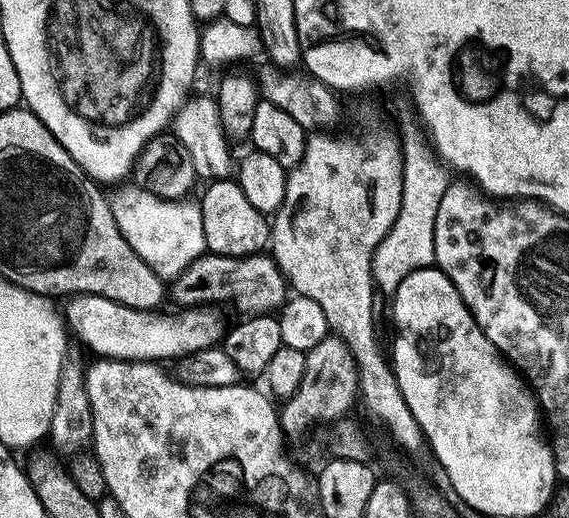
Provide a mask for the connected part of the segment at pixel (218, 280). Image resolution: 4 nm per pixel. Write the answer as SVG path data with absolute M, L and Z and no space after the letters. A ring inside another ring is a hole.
M204 253L196 261L192 261L177 279L173 280L174 299L186 309L194 309L199 305L214 305L225 299L233 300L248 289L261 287L265 304L275 306L281 304L288 295L288 284L282 278L282 270L273 258L266 253L246 255L242 258Z

